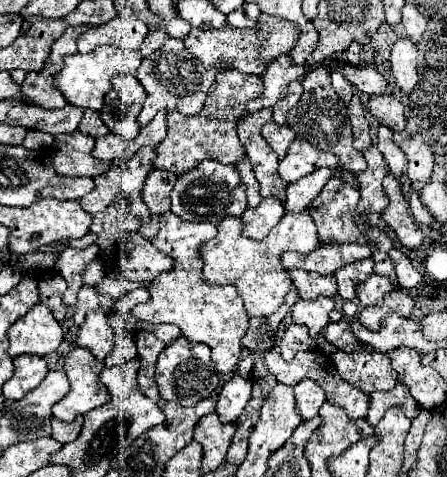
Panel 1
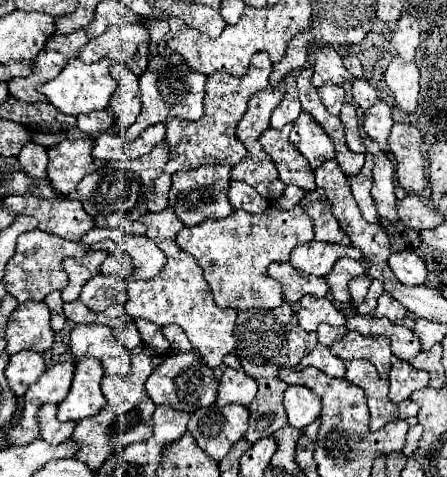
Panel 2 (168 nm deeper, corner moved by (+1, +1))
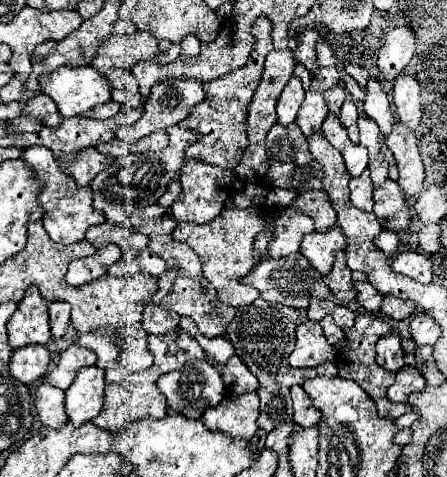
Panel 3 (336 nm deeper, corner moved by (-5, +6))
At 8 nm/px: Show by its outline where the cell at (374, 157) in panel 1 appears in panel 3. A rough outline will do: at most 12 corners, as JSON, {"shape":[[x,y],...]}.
{"shape":[[369,170],[351,178],[351,202],[373,210],[373,184]]}

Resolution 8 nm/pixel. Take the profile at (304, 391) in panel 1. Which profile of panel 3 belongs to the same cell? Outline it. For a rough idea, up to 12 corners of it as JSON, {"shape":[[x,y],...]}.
{"shape":[[301,386],[291,388],[295,424],[319,422],[319,410]]}

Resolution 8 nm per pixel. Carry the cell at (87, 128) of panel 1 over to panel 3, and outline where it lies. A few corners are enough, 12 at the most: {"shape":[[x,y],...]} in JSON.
{"shape":[[115,100],[87,110],[87,118],[105,118],[115,116],[121,106]]}

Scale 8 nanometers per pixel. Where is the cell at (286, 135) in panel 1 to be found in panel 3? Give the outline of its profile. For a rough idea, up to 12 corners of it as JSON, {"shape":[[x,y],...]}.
{"shape":[[297,124],[267,134],[271,186],[307,192],[321,188]]}

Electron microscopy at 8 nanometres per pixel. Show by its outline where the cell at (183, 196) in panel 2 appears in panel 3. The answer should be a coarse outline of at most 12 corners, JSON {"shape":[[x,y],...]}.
{"shape":[[187,160],[173,218],[211,222],[235,192],[235,174]]}

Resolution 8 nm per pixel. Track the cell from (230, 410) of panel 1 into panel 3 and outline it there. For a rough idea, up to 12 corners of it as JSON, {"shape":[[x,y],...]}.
{"shape":[[237,356],[225,364],[223,382],[231,394],[259,388],[255,374]]}

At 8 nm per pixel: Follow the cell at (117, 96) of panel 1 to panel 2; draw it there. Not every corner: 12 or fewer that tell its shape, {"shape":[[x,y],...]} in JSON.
{"shape":[[113,65],[117,81],[109,107],[121,131],[141,111],[139,79],[125,65]]}

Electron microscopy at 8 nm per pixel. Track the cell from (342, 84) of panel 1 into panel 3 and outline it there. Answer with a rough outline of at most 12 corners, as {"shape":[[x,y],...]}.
{"shape":[[333,86],[323,94],[329,110],[339,116],[345,88]]}

